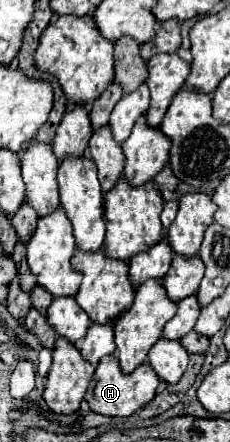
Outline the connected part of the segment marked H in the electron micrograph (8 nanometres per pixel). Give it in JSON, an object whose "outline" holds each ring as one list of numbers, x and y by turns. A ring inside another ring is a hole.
{"outline":[[108,355,96,367,96,373,86,391,86,401,94,413,110,415,110,417,128,417,154,399,156,387,158,387,158,377,154,375,154,371,150,371,150,367,140,365,130,375,122,375,118,367,118,359,114,355]]}

